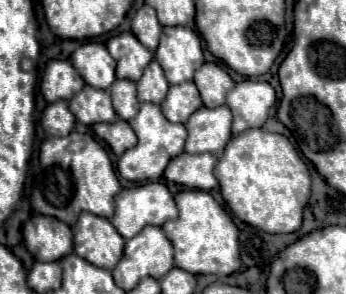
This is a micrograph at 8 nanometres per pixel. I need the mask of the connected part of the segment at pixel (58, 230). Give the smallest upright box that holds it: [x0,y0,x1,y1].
[22,214,72,262]

